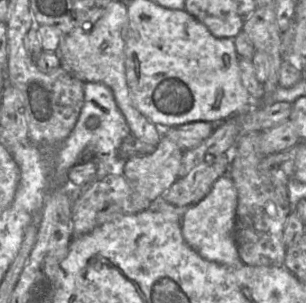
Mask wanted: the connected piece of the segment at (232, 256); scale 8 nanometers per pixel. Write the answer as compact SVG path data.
M225 174L214 182L209 193L200 202L182 216L182 236L187 245L203 259L227 267L239 267L243 264L234 240L237 201L238 195L233 180Z

